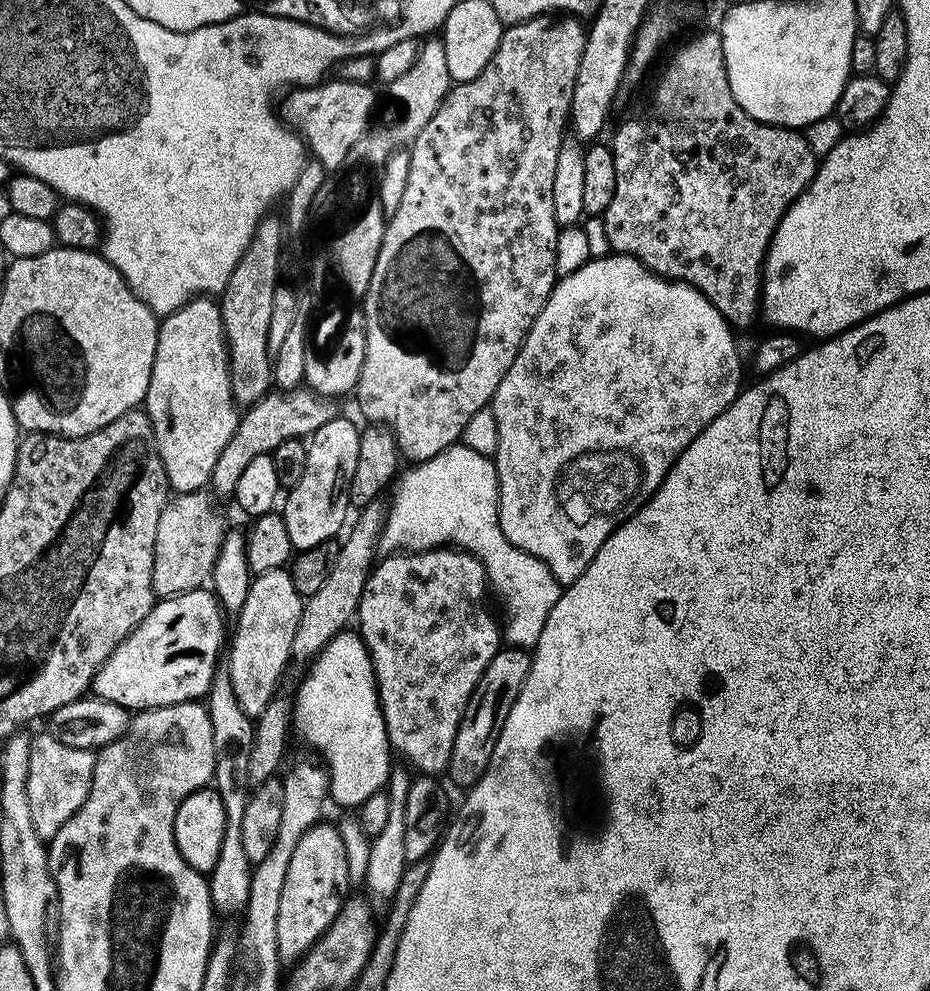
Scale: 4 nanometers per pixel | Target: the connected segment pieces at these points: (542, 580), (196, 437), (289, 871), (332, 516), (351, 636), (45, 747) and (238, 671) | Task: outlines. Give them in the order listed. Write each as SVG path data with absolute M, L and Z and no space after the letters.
M457 442L434 458L417 463L413 472L405 471L399 477L394 491L391 493L392 504L387 505L388 517L380 535L379 551L384 554L406 552L431 552L441 546L455 546L476 556L484 564L491 591L500 595L504 603L502 615L502 636L511 647L533 649L538 638L542 638L542 626L546 626L546 618L550 618L550 610L554 610L554 602L558 602L562 585L550 574L550 566L530 554L526 550L518 550L502 534L500 525L500 483L496 473L493 457L478 454L478 450L470 450L462 442Z
M193 298L178 310L174 310L170 315L163 317L159 321L159 326L158 346L154 354L150 386L148 387L148 392L144 395L143 407L146 409L152 423L152 433L156 439L154 447L157 454L162 458L162 466L166 470L169 489L173 493L199 492L211 481L214 474L214 465L218 463L218 454L222 454L222 450L226 450L226 442L230 442L230 438L234 438L234 430L239 426L242 415L241 409L232 398L232 375L228 365L228 341L224 338L224 323L222 322L219 303L212 298Z
M332 824L310 826L294 846L290 867L286 869L286 886L278 905L278 954L281 961L304 960L308 951L334 923L348 892L348 848L344 836Z
M333 418L330 422L318 426L318 430L312 433L307 441L306 474L302 474L298 486L294 486L287 493L288 501L284 508L282 504L286 531L290 534L290 542L296 552L305 552L310 550L310 546L318 546L339 537L349 519L348 491L350 478L354 478L354 466L358 462L361 429L355 428L348 420L340 419Z
M345 630L338 633L320 653L316 655L315 660L307 665L304 676L304 681L300 684L300 689L295 689L294 692L294 707L292 710L291 727L313 748L319 759L322 761L325 768L328 770L328 790L330 793L331 803L341 804L344 808L352 808L352 810L359 809L362 802L366 802L366 798L370 798L370 794L381 791L388 783L388 774L394 767L394 753L391 744L388 742L388 735L386 734L386 722L384 715L380 709L380 699L378 698L378 690L376 689L376 675L374 674L374 666L372 659L368 653L368 647L364 645L364 639L361 638L355 631Z
M41 734L32 736L28 793L30 814L34 817L34 830L45 842L50 842L62 826L86 802L94 778L96 752L91 748L75 748L58 742L54 737Z
M275 568L259 573L253 579L246 602L242 602L242 610L235 613L236 633L230 636L226 667L230 686L234 686L234 698L238 698L238 706L242 706L248 717L260 716L281 687L280 675L284 667L289 667L292 658L294 630L298 630L303 605L304 600L298 590L294 590L291 571Z

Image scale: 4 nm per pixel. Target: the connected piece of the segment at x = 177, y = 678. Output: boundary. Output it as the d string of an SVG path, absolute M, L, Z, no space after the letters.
M207 587L195 588L193 592L183 592L180 596L157 599L145 620L108 655L107 662L92 679L91 691L102 699L118 702L118 706L129 710L174 706L187 700L199 701L207 697L218 667L216 659L219 656L221 659L226 644L224 619L226 616L220 601Z

